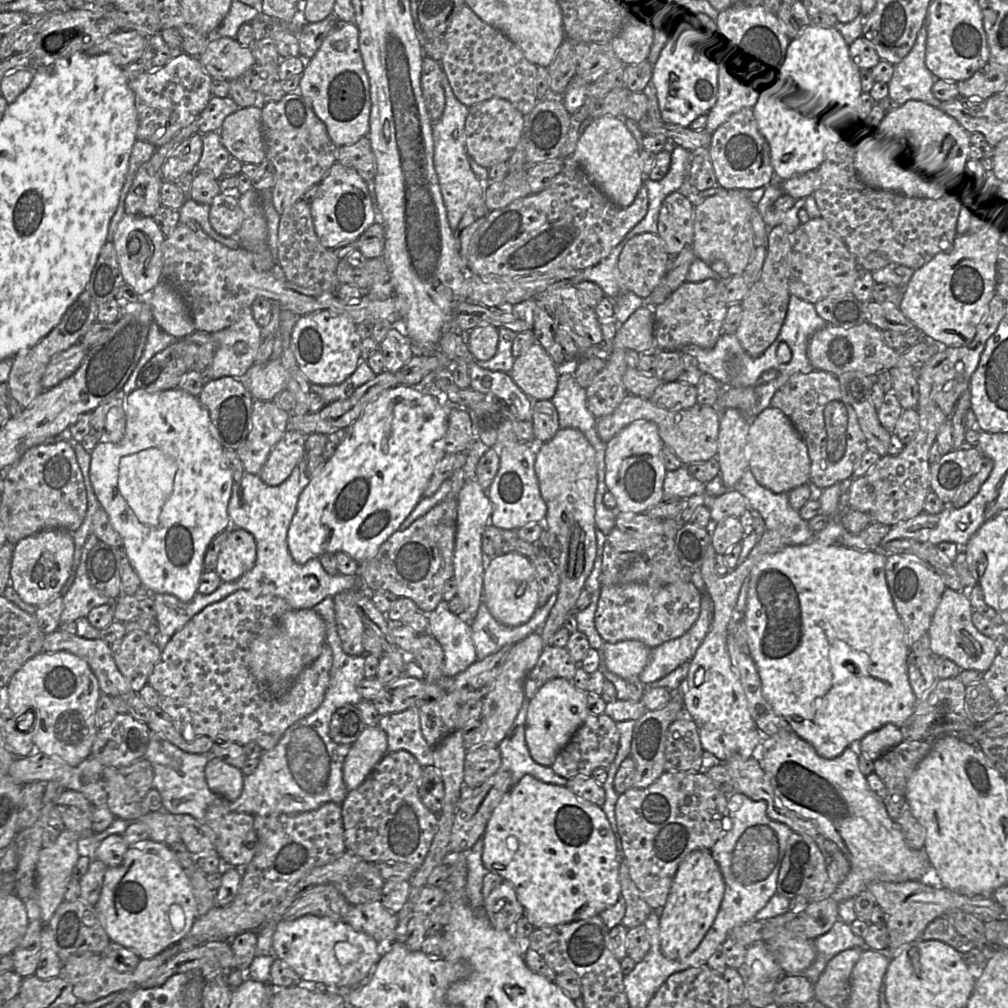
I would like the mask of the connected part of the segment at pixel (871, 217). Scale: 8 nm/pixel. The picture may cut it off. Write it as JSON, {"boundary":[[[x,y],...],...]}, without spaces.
{"boundary":[[[845,140],[817,169],[821,183],[813,195],[821,216],[844,241],[856,259],[874,251],[885,252],[892,263],[919,269],[936,254],[950,250],[958,236],[963,193],[955,188],[948,195],[919,198],[869,185],[859,168],[860,141]]]}

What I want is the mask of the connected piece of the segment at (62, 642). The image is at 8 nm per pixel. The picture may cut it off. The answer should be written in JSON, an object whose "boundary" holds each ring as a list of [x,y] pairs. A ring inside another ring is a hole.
{"boundary":[[[55,630],[46,635],[41,652],[66,651],[84,660],[97,678],[102,694],[109,697],[129,697],[133,693],[118,670],[110,644],[98,639],[86,639],[77,634]]]}

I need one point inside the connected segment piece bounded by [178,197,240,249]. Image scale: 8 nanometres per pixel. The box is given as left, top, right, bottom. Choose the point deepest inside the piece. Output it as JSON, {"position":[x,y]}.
{"position":[191,210]}

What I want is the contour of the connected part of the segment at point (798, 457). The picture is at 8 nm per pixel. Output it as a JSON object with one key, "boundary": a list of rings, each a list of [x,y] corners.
{"boundary":[[[771,406],[752,419],[748,433],[749,470],[756,481],[774,493],[789,492],[810,482],[810,458],[807,447],[790,419]]]}

